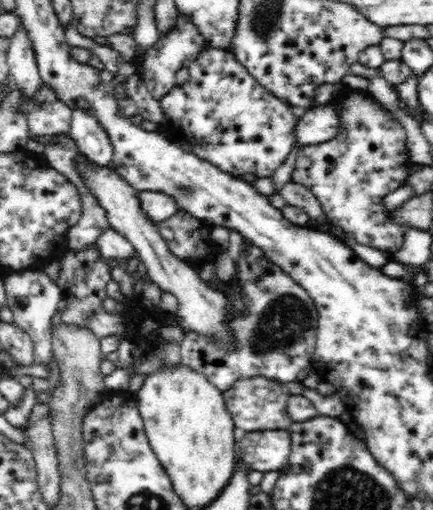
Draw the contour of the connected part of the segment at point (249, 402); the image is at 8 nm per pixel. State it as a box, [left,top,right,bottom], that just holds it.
[222,377,293,432]

